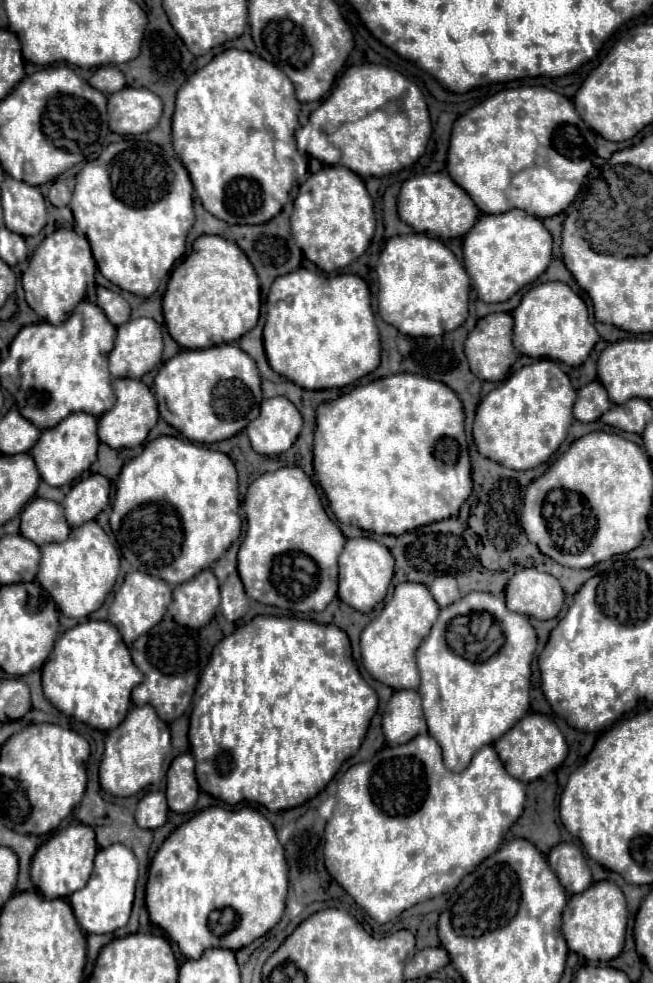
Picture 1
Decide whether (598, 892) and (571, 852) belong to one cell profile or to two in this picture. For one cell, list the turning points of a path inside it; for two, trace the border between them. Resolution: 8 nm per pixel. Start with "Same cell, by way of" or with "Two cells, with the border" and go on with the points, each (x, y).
Two cells, with the border (569, 897), (577, 893), (582, 893), (582, 890), (588, 889), (592, 885), (593, 881)

